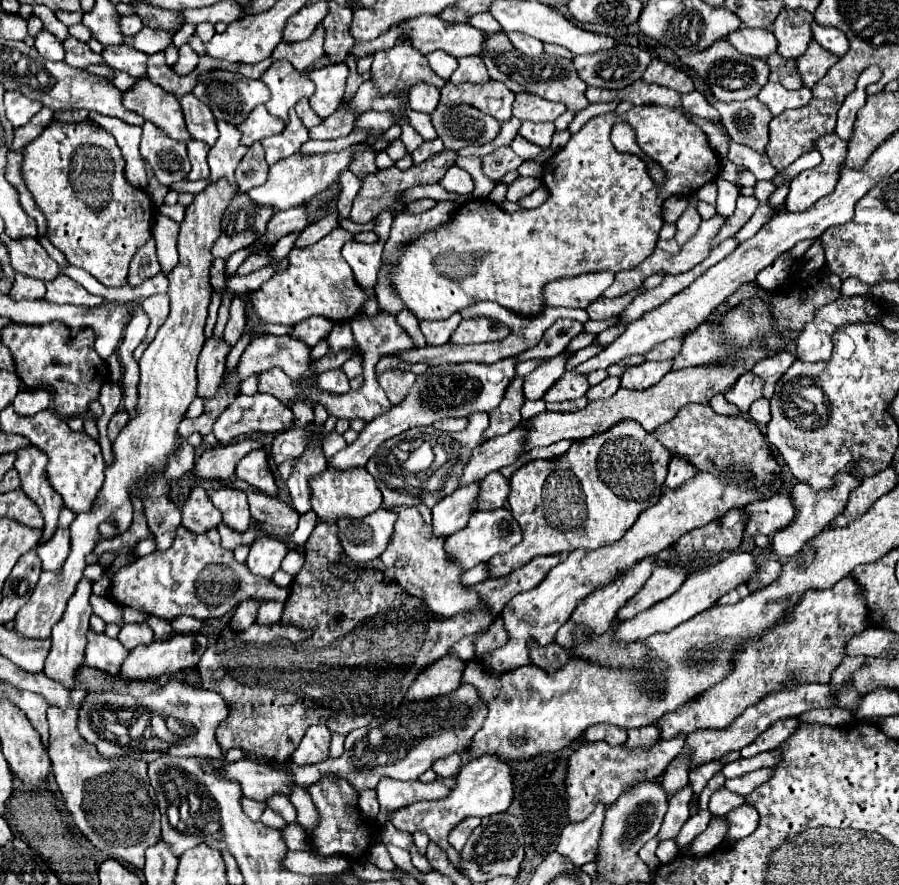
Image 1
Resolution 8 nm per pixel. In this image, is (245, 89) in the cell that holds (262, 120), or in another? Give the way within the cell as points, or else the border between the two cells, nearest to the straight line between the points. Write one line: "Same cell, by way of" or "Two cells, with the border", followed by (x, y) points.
Two cells, with the border (237, 126), (241, 125), (246, 120), (246, 117), (248, 117), (248, 115), (258, 105), (265, 105)

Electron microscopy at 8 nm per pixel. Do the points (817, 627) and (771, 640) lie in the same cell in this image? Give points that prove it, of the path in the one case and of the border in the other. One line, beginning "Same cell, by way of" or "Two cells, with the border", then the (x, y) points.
Same cell, by way of (793, 629)

